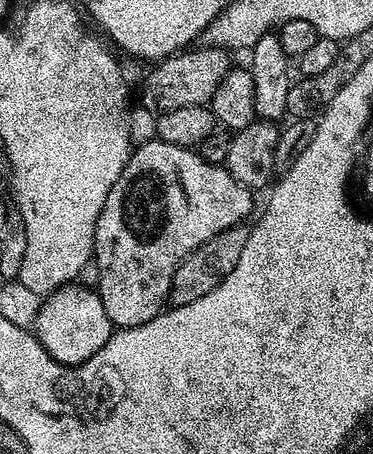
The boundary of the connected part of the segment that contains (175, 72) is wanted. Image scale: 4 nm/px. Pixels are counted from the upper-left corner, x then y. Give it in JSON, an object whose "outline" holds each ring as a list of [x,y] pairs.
{"outline":[[[191,46],[180,50],[173,56],[160,60],[155,68],[143,80],[142,107],[154,110],[156,113],[169,110],[181,110],[181,106],[206,105],[213,98],[221,78],[233,67],[232,53],[226,48],[212,46]]]}

